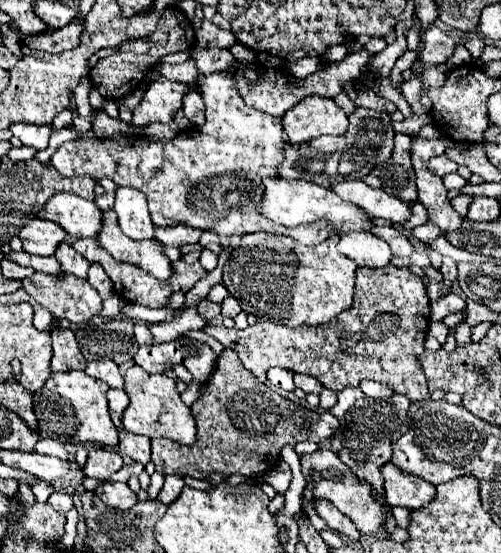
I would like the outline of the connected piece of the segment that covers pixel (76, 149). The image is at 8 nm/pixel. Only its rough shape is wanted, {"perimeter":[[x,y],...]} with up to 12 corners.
{"perimeter":[[227,72],[199,76],[207,122],[173,140],[65,142],[61,176],[147,196],[155,226],[321,244],[259,212],[285,140]]}

